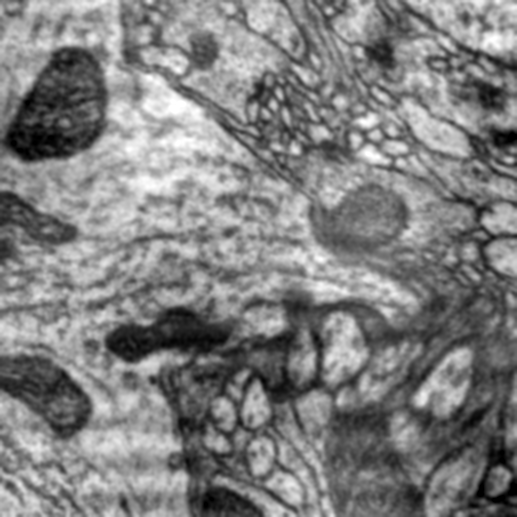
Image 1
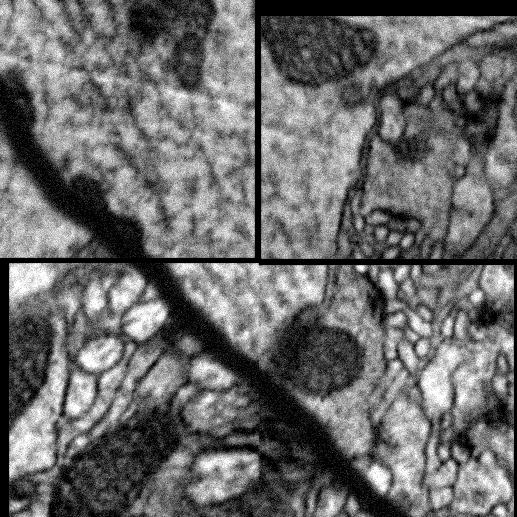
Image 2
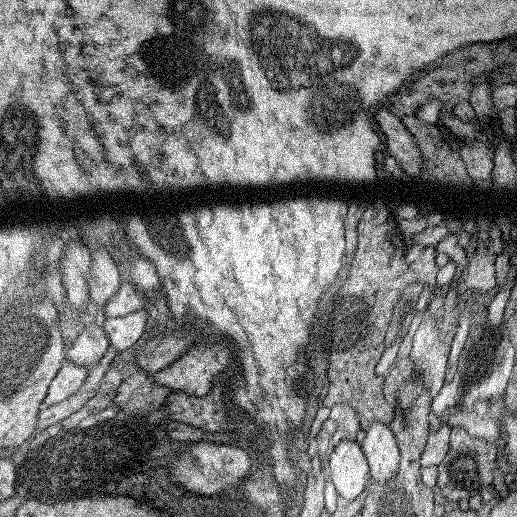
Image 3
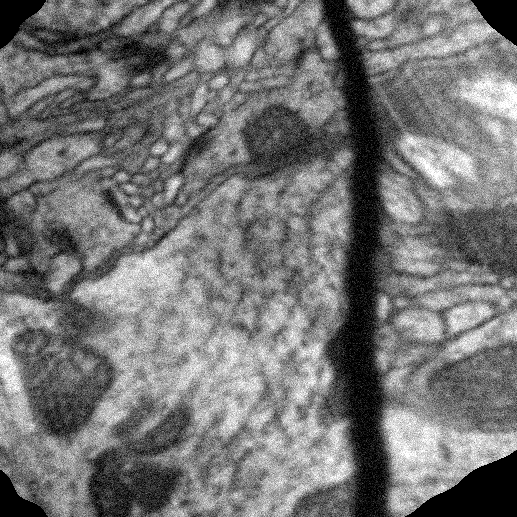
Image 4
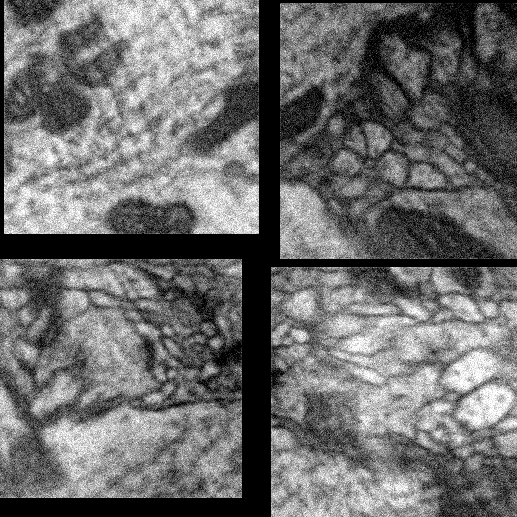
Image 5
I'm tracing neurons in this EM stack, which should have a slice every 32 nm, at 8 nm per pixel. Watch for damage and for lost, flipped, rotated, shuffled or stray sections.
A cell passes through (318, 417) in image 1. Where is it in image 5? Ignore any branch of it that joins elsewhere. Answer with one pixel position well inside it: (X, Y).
(433, 110)

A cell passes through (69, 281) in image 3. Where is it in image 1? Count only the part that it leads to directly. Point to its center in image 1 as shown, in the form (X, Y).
(213, 438)

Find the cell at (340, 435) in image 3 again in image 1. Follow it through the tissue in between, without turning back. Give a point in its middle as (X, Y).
(470, 253)

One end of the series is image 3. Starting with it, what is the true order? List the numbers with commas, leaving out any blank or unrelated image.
3, 5, 4, 2, 1

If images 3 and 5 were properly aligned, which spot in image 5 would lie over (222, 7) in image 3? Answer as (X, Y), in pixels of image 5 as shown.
(13, 66)

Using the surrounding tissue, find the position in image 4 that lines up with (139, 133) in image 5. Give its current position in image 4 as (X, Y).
(260, 443)

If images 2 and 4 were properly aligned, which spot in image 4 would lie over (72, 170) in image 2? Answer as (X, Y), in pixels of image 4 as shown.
(320, 433)

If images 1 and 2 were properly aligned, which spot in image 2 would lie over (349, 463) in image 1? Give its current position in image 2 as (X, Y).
(128, 443)

